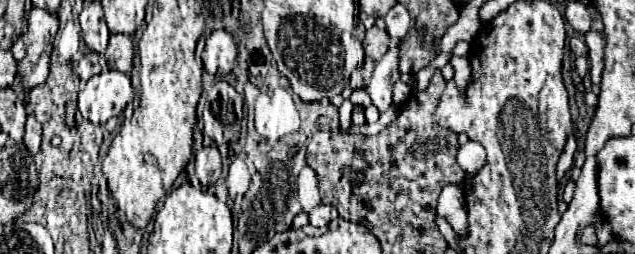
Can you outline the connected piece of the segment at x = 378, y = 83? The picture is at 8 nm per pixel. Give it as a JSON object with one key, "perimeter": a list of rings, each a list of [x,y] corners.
{"perimeter":[[[392,46],[384,56],[382,60],[376,64],[374,68],[374,74],[370,78],[370,84],[368,84],[368,94],[372,98],[372,104],[384,112],[392,106],[392,86],[394,82],[400,78],[400,72],[398,72],[398,62],[400,62],[400,56],[398,56],[398,46]]]}

